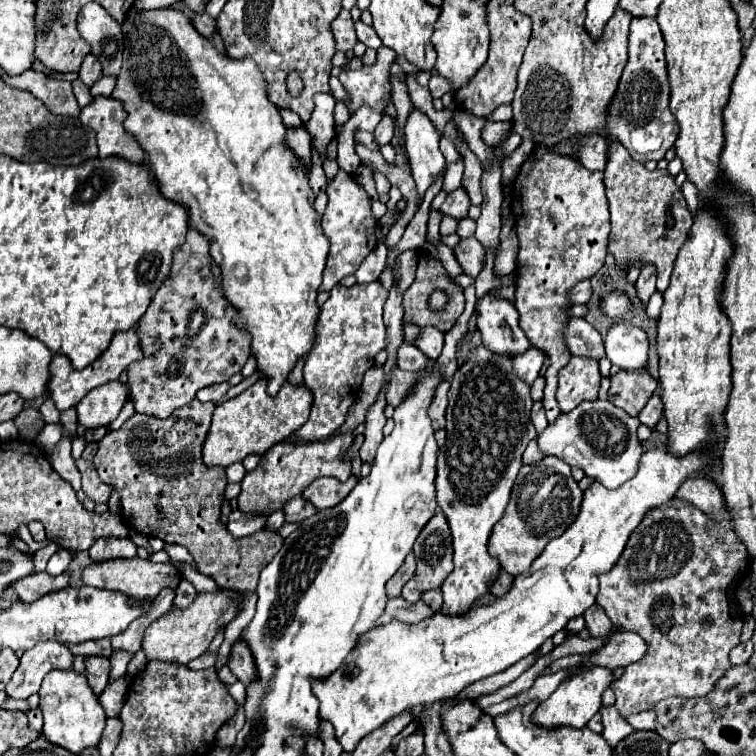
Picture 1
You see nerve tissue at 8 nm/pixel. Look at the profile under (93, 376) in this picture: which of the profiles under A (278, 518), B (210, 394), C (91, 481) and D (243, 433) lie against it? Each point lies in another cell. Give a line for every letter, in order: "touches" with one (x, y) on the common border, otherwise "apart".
A: apart
B: apart
C: apart
D: apart

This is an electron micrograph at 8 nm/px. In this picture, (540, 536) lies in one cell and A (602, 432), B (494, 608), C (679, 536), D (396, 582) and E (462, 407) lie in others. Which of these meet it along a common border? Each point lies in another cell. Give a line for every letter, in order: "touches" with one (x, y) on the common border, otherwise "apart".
A: touches (560, 458)
B: touches (553, 538)
C: apart
D: apart
E: touches (498, 520)

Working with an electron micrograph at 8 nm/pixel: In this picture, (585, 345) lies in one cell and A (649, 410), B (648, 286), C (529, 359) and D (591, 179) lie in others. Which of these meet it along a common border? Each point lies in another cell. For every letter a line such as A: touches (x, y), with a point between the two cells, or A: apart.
A: apart
B: apart
C: apart
D: touches (563, 336)

